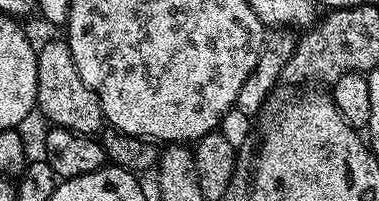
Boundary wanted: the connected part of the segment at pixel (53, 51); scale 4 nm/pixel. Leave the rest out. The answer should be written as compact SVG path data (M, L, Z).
M64 39L46 41L36 49L36 109L50 120L51 126L73 133L94 135L103 128L102 108L96 95L80 79L72 63L70 45Z

